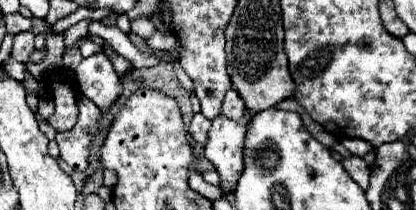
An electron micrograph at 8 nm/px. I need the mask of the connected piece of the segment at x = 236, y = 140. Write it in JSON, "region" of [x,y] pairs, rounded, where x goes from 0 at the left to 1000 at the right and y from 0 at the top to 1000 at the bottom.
{"region":[[[536,538],[512,567],[502,614],[502,671],[493,690],[493,748],[517,786],[531,843],[536,919],[560,919],[570,852],[584,814],[584,681],[589,595],[546,567]]]}

